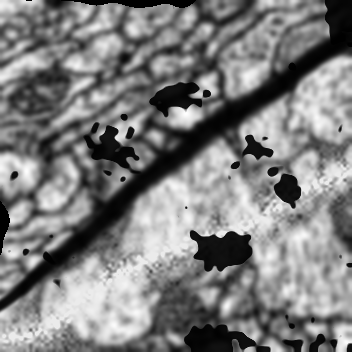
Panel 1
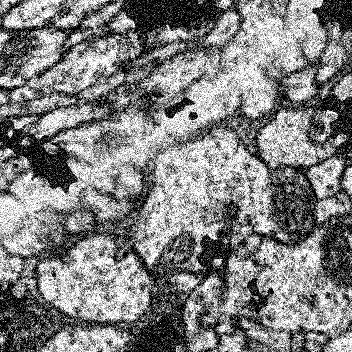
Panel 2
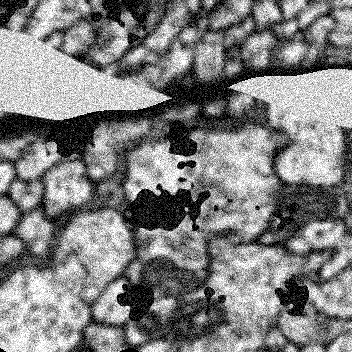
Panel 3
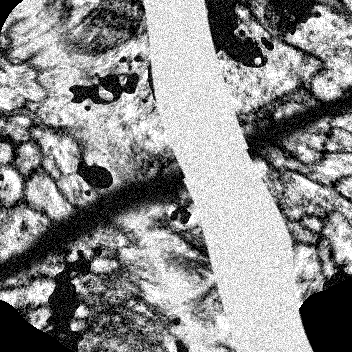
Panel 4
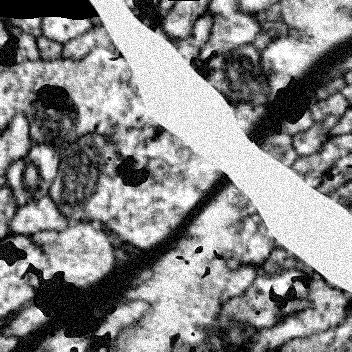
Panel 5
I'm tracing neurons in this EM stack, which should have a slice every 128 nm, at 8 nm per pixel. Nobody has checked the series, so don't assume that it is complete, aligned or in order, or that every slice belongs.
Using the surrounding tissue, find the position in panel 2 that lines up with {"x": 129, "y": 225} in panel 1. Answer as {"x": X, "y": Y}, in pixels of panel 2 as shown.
{"x": 139, "y": 208}

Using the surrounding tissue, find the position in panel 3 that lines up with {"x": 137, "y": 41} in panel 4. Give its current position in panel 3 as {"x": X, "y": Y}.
{"x": 179, "y": 256}

